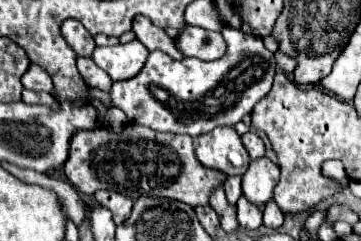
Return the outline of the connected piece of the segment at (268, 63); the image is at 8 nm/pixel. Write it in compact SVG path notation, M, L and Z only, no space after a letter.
M225 27L225 41L227 55L217 61L197 61L195 57L173 61L163 51L151 51L137 77L111 85L109 107L119 107L129 123L145 125L161 133L169 131L199 137L215 127L233 127L269 93L277 63L273 53L265 49L261 37Z

